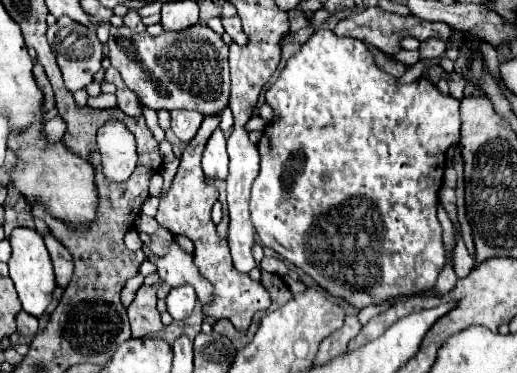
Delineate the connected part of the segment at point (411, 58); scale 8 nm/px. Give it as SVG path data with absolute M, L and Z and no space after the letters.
M401 50L394 58L406 66L413 66L420 60L418 50Z

